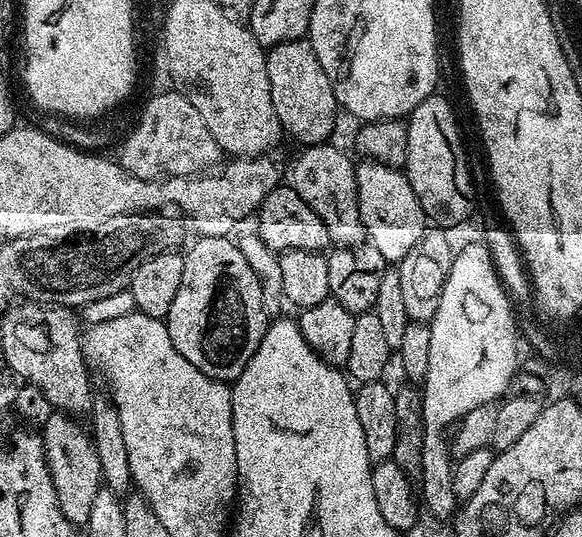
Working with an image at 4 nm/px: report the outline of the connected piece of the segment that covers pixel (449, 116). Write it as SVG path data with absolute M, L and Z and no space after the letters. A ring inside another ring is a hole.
M440 95L424 99L409 114L407 134L409 151L405 172L424 214L440 226L459 225L475 209L477 192L471 180L472 166L463 154L463 141L459 138L459 125L451 105Z

